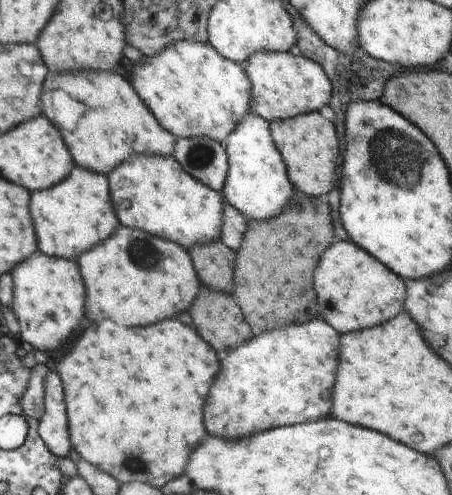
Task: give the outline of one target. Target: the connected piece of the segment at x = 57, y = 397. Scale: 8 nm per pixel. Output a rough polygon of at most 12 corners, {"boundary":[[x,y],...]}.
{"boundary":[[50,370],[40,436],[58,458],[70,454],[69,417],[58,372]]}

